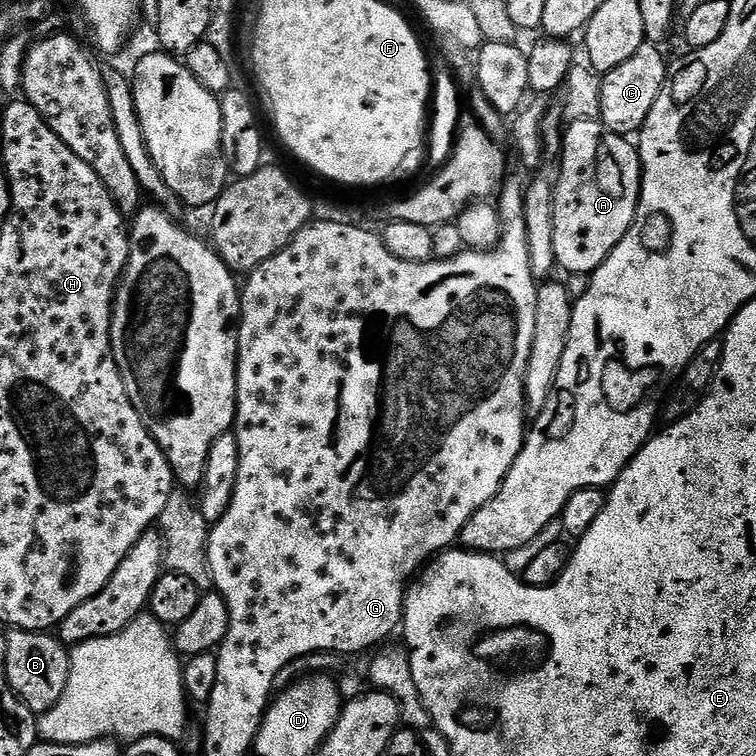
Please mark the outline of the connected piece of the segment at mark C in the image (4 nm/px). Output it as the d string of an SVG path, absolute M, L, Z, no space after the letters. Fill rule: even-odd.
M646 42L638 50L638 54L634 54L634 58L622 62L622 66L614 70L603 73L600 86L602 106L599 119L611 132L616 132L625 138L639 133L650 110L654 110L654 102L670 75L670 64L664 61L664 56L660 51L657 45Z

